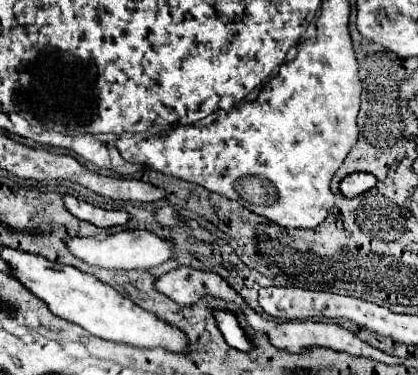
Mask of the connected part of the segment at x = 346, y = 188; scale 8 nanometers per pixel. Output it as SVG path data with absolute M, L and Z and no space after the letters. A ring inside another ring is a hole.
M353 172L347 178L343 178L341 194L345 198L355 198L355 196L371 190L375 186L375 182L377 182L377 178L369 172Z

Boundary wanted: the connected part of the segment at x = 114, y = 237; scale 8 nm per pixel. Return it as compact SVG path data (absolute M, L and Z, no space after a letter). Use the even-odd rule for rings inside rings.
M123 230L115 234L97 234L87 238L67 238L65 246L69 252L83 262L97 266L97 268L125 268L125 270L147 270L151 266L159 266L165 260L173 258L173 246L169 240L159 238L147 230Z

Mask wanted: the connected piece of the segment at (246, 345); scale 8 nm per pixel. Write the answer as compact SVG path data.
M219 310L219 312L215 314L215 320L217 320L219 330L221 330L221 334L225 336L225 340L227 340L229 346L233 346L233 348L237 348L237 350L243 350L243 352L253 350L253 344L249 342L249 338L245 338L245 332L241 330L241 326L239 326L235 314L225 312L225 310Z

